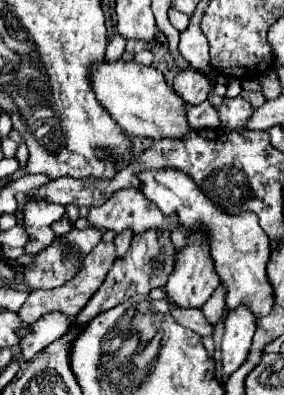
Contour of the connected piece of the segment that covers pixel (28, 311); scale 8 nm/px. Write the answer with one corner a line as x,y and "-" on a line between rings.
100,242
100,244
84,258
82,270
80,270
72,280
68,280
66,284
62,284
62,286
58,286
58,288
54,288
54,290
36,290
36,292
32,292
32,294
26,298
24,306
18,310
18,316
20,316
22,322
26,322
26,324
32,324
32,322
38,320
40,316
44,316
44,314
48,314
48,312
54,312
54,310
62,310
64,314
76,318
78,312
80,312
80,310
88,304
88,300
94,296
94,292
102,286
102,282
104,282
108,270
112,268
114,260
116,260
114,244
112,244
112,242
110,242
110,244

